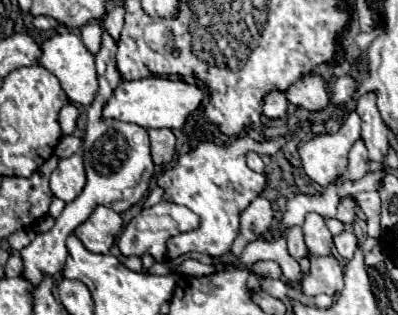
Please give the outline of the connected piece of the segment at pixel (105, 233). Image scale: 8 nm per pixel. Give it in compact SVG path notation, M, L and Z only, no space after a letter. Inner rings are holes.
M97 206L93 214L75 230L75 236L83 242L87 250L109 254L109 248L113 246L121 228L123 220L115 210L107 206Z

